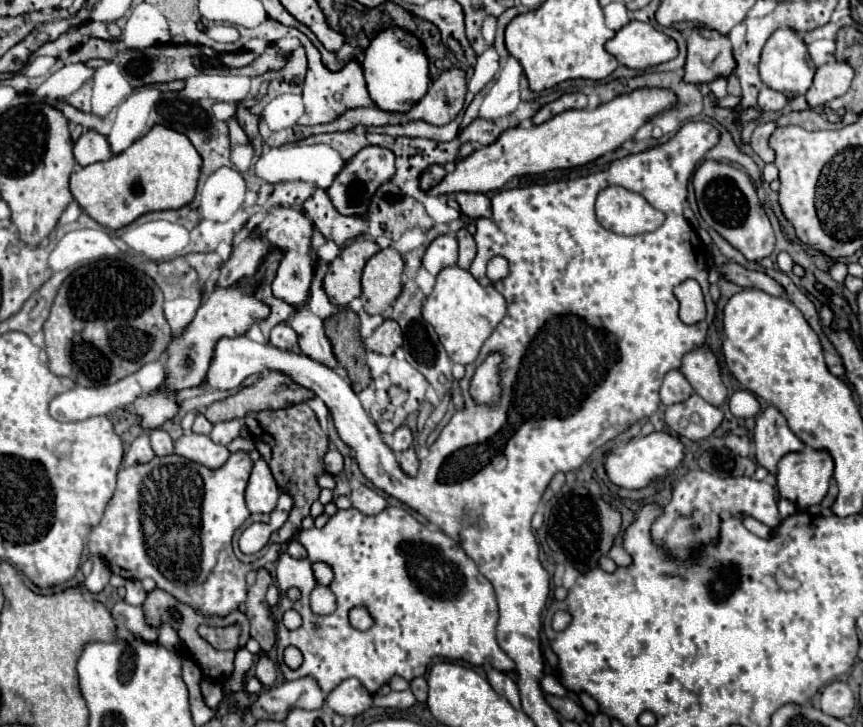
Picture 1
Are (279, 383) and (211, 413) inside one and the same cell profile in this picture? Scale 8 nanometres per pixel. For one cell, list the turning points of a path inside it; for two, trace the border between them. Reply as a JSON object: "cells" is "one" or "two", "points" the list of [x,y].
{"cells":"one","points":[[244,399]]}

